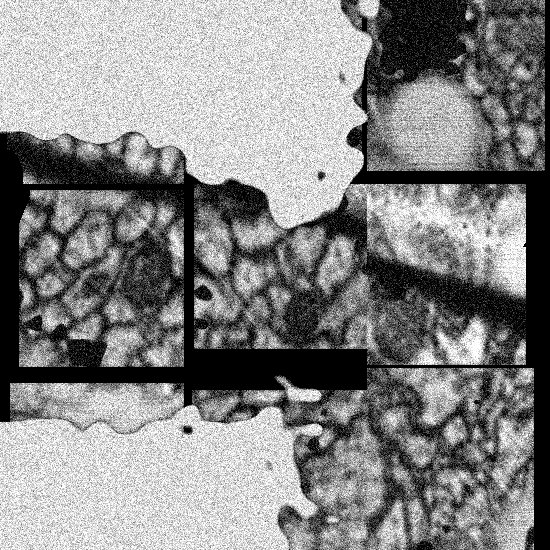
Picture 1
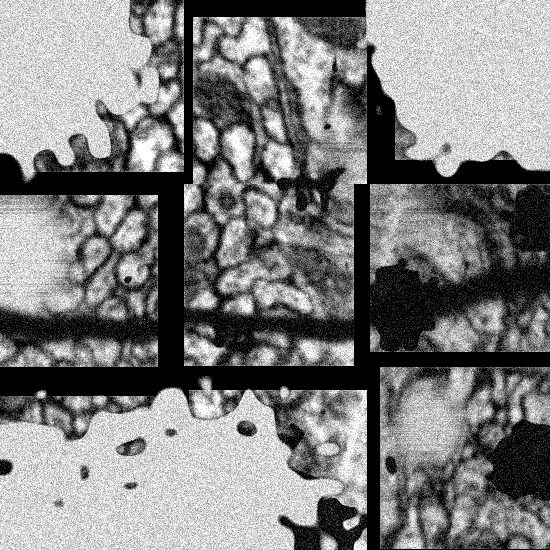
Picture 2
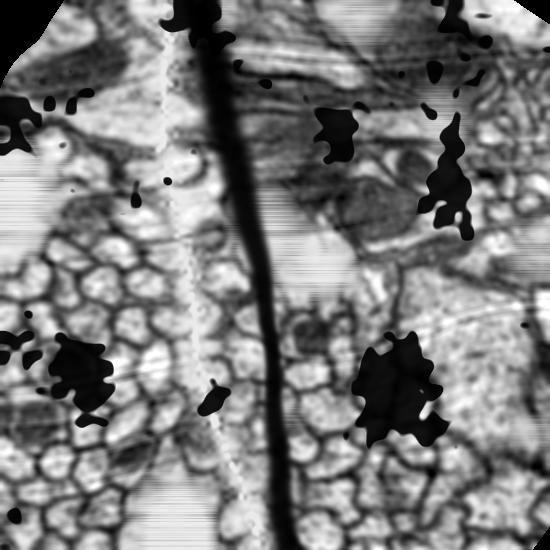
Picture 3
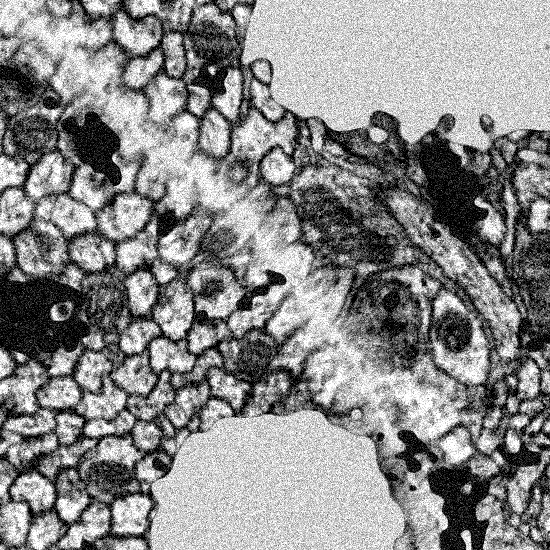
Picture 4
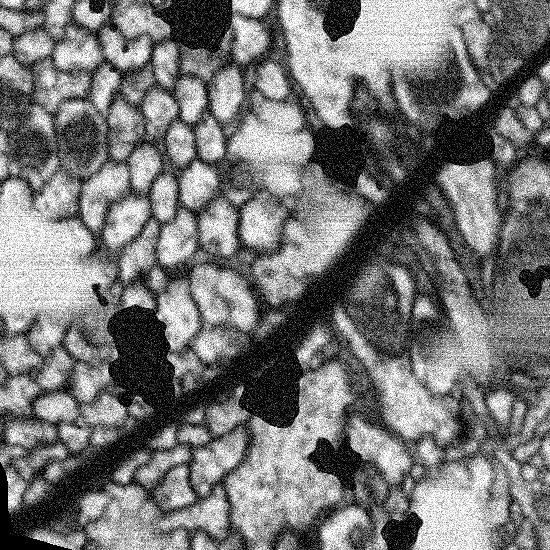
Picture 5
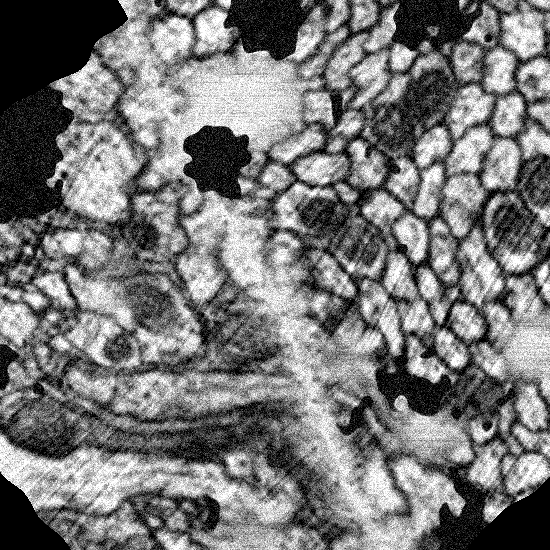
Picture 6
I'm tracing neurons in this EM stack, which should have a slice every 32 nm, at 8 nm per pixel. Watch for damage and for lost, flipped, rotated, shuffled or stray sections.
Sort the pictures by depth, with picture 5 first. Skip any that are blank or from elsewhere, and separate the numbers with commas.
5, 3, 4, 1, 2, 6

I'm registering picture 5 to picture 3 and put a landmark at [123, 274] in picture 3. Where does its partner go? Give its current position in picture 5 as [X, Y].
[177, 121]

